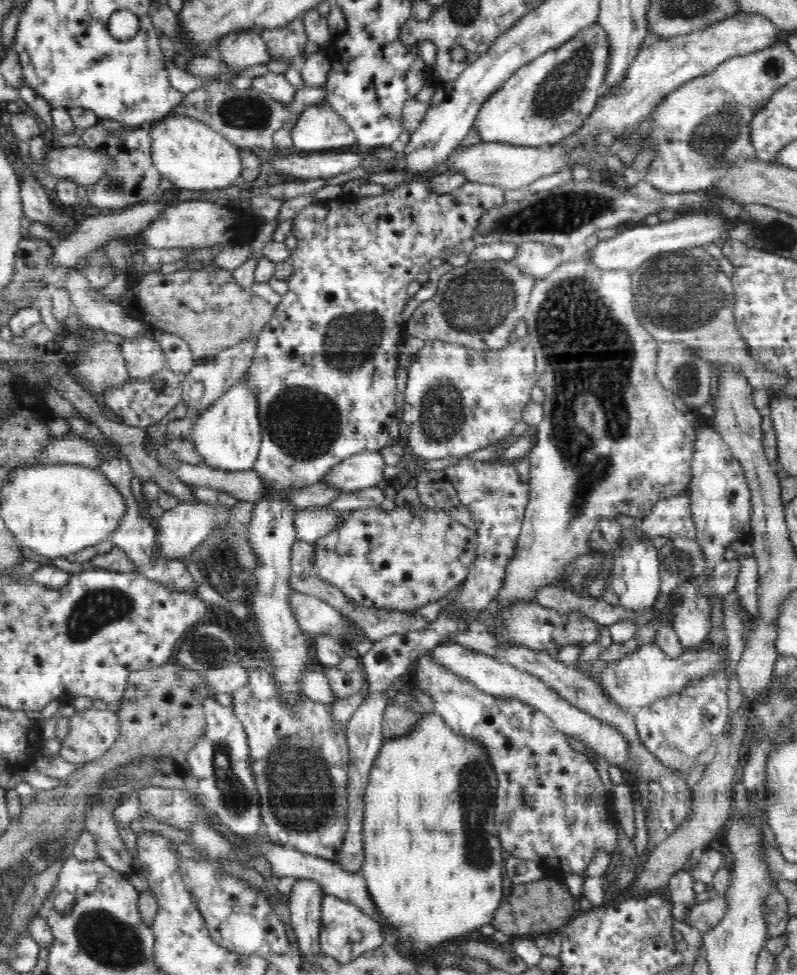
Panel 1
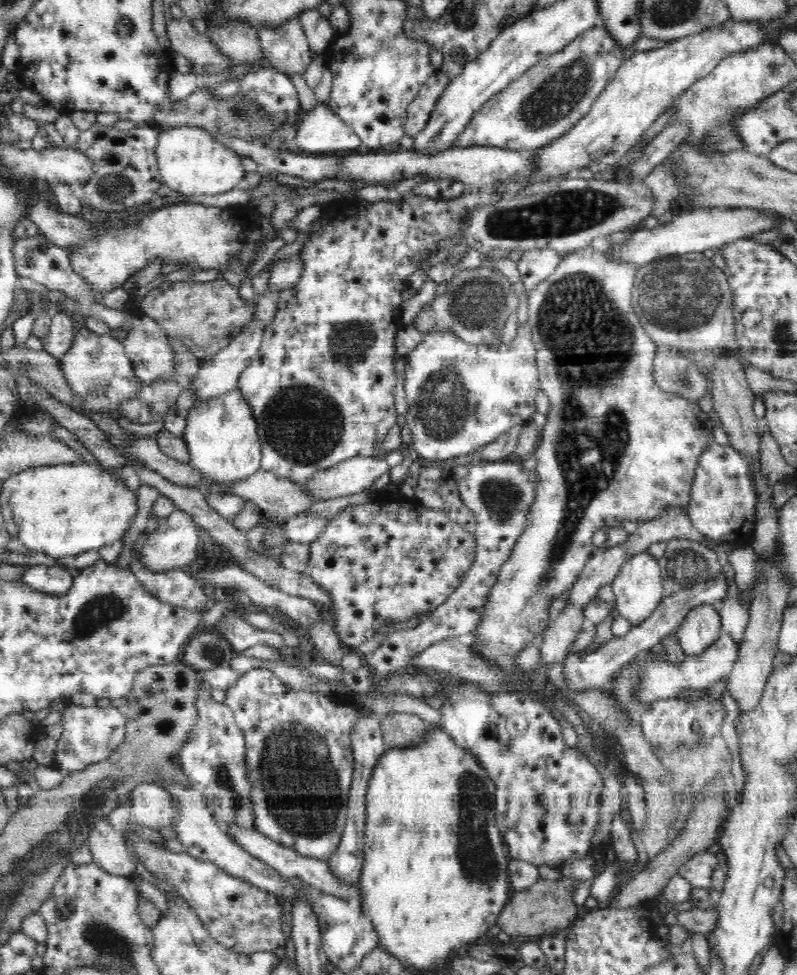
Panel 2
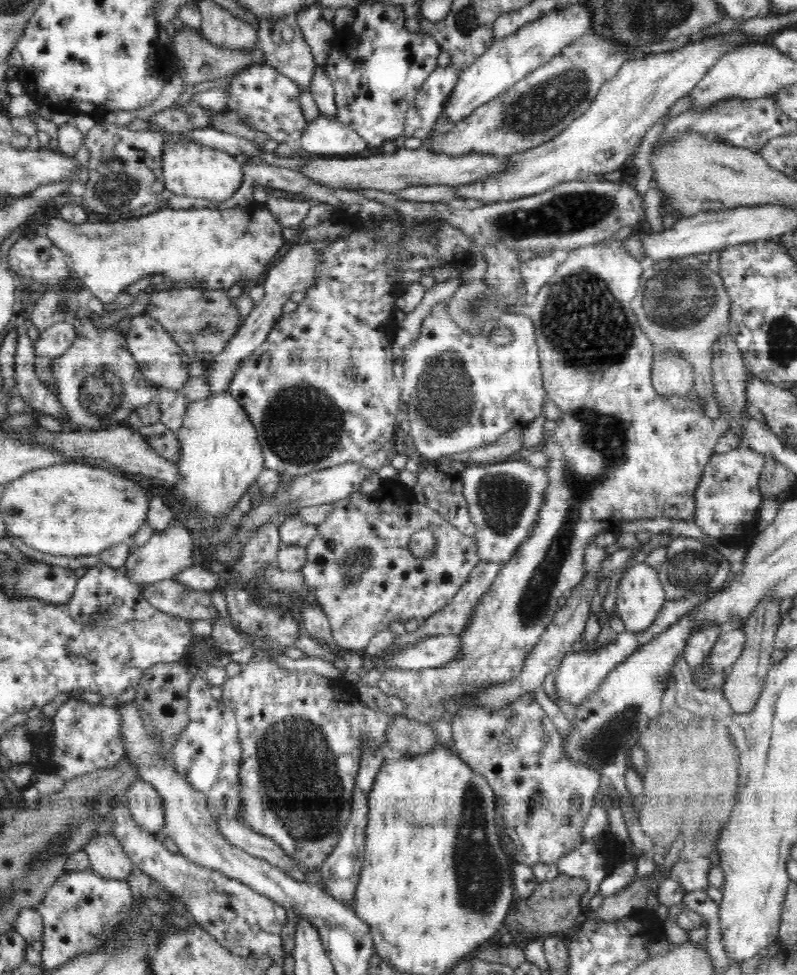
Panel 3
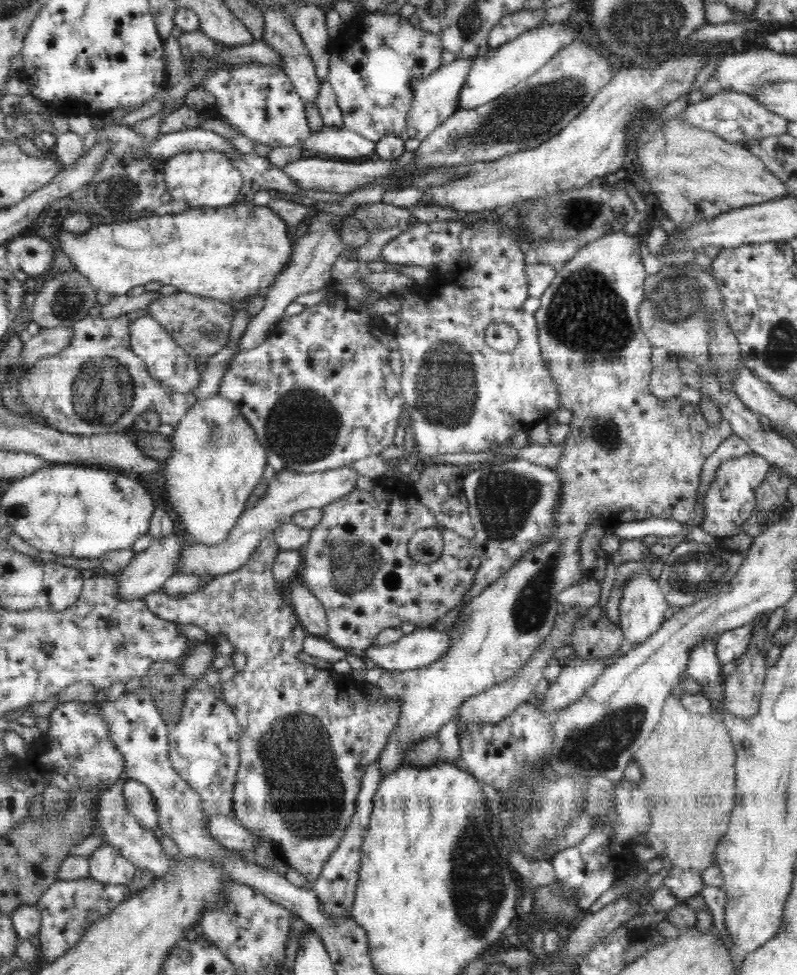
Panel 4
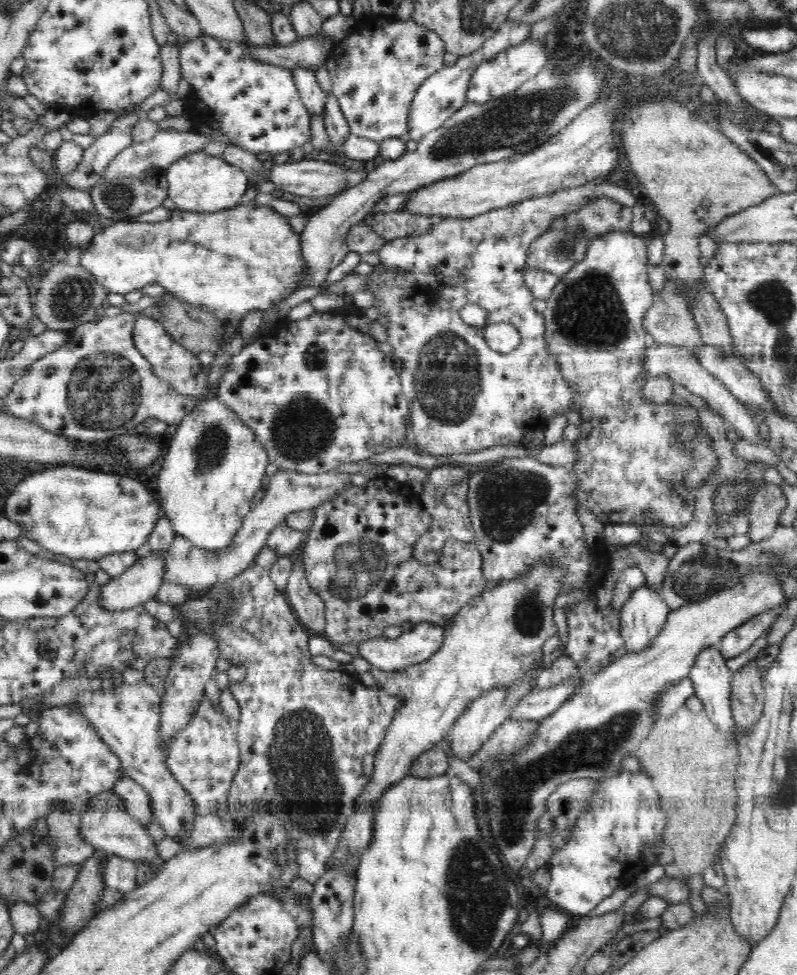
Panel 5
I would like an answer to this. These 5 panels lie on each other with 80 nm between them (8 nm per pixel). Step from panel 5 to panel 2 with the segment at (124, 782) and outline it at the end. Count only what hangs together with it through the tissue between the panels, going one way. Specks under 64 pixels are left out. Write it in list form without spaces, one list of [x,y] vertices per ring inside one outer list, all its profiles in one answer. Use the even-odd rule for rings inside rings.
[[[142,782],[130,792],[132,801],[131,824],[140,824],[159,830],[172,826],[178,818],[178,807],[173,795],[162,784]]]

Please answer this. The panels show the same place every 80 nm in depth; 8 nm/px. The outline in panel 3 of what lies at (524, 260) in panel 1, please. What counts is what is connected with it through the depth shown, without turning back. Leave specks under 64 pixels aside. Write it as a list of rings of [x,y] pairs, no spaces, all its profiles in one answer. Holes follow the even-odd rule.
[[[552,253],[534,255],[530,260],[520,263],[519,269],[523,278],[523,288],[529,295],[535,295],[540,287],[550,280],[558,268],[558,262]]]

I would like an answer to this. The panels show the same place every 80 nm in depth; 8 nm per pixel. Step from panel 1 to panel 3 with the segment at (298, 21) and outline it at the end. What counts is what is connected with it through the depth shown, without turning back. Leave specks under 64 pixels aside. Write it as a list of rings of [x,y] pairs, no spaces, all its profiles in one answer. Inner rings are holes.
[[[297,13],[288,14],[278,20],[264,18],[259,22],[256,30],[258,46],[264,51],[266,65],[272,66],[280,74],[296,82],[300,90],[309,90],[317,65],[297,23]]]

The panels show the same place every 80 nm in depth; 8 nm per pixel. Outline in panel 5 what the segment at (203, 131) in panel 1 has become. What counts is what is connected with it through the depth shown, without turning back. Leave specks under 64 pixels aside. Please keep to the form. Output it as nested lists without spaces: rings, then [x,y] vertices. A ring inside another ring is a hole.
[[[204,151],[185,154],[173,163],[165,173],[168,182],[167,193],[176,208],[182,211],[213,213],[234,208],[240,203],[241,196],[250,184],[244,171]]]

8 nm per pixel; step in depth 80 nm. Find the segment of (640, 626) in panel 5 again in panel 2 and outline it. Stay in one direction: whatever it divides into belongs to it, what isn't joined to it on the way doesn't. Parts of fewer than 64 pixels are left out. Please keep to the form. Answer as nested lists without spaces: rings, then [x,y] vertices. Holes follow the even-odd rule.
[[[644,551],[640,554],[634,554],[630,560],[626,560],[624,564],[620,565],[617,571],[618,574],[611,583],[614,595],[616,595],[616,612],[628,619],[632,626],[640,625],[664,598],[659,563],[652,554]]]

